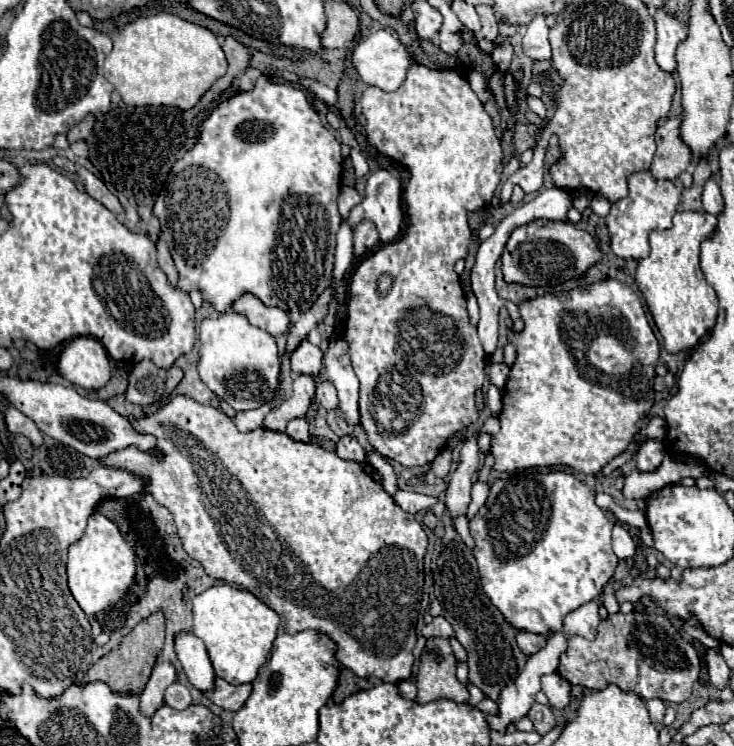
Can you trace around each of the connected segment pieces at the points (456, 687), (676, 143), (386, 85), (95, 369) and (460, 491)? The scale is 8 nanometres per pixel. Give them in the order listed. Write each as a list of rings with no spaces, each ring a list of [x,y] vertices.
[[[428,638],[422,652],[422,664],[416,674],[418,704],[440,698],[454,702],[468,702],[470,694],[456,678],[456,656],[446,638]]]
[[[682,116],[666,120],[656,130],[656,156],[650,166],[650,174],[658,180],[674,180],[692,162],[692,150],[680,138]]]
[[[386,30],[370,34],[356,44],[356,72],[368,84],[384,92],[396,90],[412,64],[410,54],[400,40]]]
[[[78,336],[66,342],[58,356],[56,370],[74,386],[98,390],[110,380],[110,358],[98,340]]]
[[[470,438],[462,452],[460,452],[462,460],[456,468],[456,472],[452,474],[448,488],[446,488],[446,498],[444,504],[452,516],[452,520],[456,520],[458,516],[466,514],[468,504],[470,504],[470,488],[472,488],[472,474],[478,470],[478,446],[476,446],[476,438]]]

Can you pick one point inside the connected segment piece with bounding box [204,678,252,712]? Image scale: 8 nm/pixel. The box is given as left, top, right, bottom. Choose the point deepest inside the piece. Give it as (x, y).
(228, 697)

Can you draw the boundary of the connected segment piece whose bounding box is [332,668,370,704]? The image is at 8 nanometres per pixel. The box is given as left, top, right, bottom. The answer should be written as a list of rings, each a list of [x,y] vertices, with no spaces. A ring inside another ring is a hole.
[[[342,668],[340,670],[340,680],[338,680],[338,686],[334,690],[334,702],[340,704],[346,696],[352,696],[364,688],[370,688],[370,682],[364,680],[364,678],[358,678],[354,672],[350,672],[348,668]]]

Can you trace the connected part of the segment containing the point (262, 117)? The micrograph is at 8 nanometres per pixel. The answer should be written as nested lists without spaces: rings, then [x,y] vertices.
[[[262,74],[256,80],[254,90],[250,92],[238,92],[232,98],[224,100],[218,108],[212,110],[212,114],[202,124],[202,134],[194,148],[180,158],[172,170],[170,178],[166,180],[166,188],[158,196],[158,202],[154,204],[154,214],[158,216],[162,224],[160,236],[170,246],[172,258],[178,268],[178,286],[186,292],[200,290],[202,298],[214,304],[218,312],[226,312],[232,302],[244,294],[252,292],[256,298],[260,298],[266,306],[276,306],[290,316],[298,316],[312,308],[312,304],[318,300],[318,296],[326,290],[332,278],[332,264],[334,264],[334,246],[336,246],[336,232],[340,228],[340,214],[336,208],[336,200],[340,194],[340,176],[342,176],[342,154],[340,154],[340,142],[336,136],[320,122],[314,106],[308,102],[306,92],[288,84],[276,84],[268,74]]]

